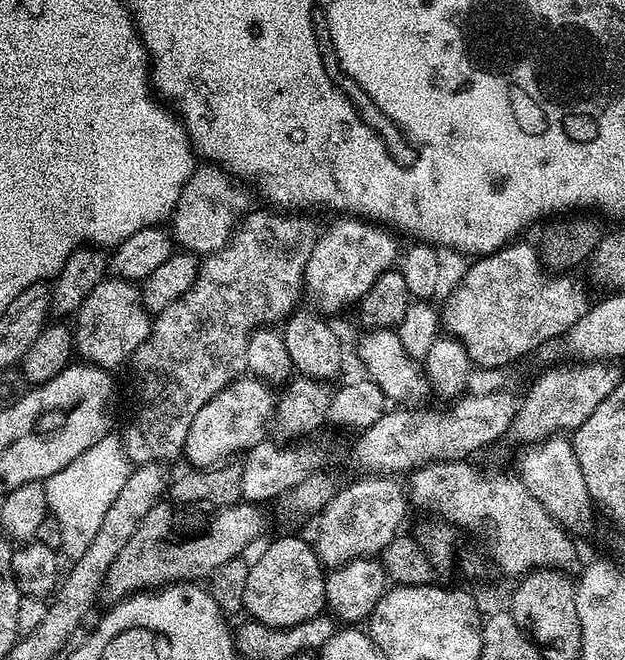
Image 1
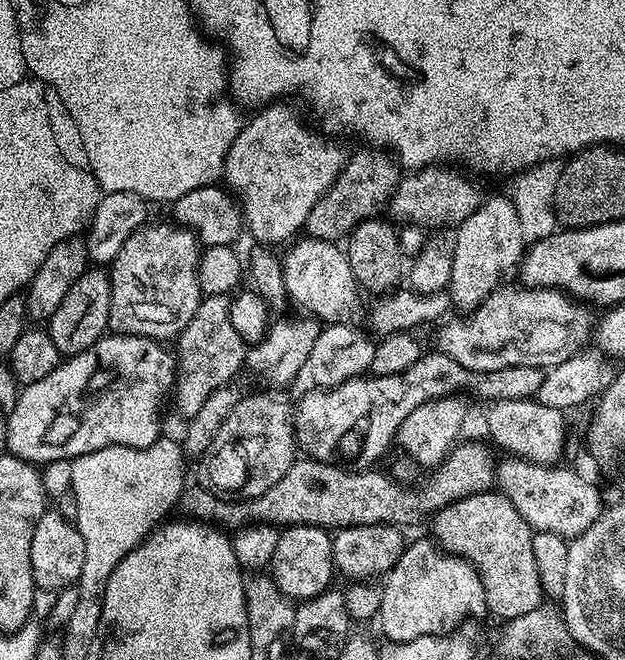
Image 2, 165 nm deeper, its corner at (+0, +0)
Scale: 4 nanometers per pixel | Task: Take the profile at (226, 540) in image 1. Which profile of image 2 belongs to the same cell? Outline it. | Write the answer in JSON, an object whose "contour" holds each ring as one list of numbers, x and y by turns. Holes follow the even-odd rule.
{"contour":[[463,442,457,443,450,453,447,455,445,460,442,463,433,469,432,475,424,484,420,485,419,488,410,488,408,486,404,486,390,477,376,472,377,470,349,470,338,464,327,464,326,462,322,462,321,460,310,460,307,458,298,458,296,461,290,466,290,470,286,470,286,474,282,478,278,478,278,482,274,482,270,485,269,488,265,488,264,493,260,496,253,496,251,498,240,498,237,499,237,504,235,504,232,500,224,500,228,498,221,498,217,493,211,490,195,490,196,492,192,492,192,490,185,491,184,495,180,497,179,507,189,508,190,511,196,512,200,508,200,516,199,519,204,522,211,522,213,525,219,526,224,530,237,530,243,528,245,525,251,524,268,524,273,526,291,526,293,524,305,524,306,526,314,526,315,528,322,528,325,530,339,530,341,528,348,527,362,527,367,524,370,525,394,525,399,528,407,528,406,526,410,524,416,524,420,520,424,519,426,516,431,517,434,513,438,512,440,509,445,507,446,505,458,501,458,499,464,499,466,497,470,497,470,495,476,495,480,492,489,491,493,484,495,483,495,459,492,460,492,456,489,450,482,444,478,442]]}

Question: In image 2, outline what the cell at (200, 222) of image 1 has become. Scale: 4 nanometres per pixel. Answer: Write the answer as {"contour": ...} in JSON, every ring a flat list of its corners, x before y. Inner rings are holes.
{"contour":[[280,100,257,111,253,115,255,117,249,124,247,121,234,138,224,163,223,183,238,201,239,209,243,213,243,227,247,235,253,236,252,240,257,245,277,246,283,240,291,241,297,235,295,232,304,228,306,218,310,218,310,210,314,210,326,190,330,190,330,186,343,170,346,159,346,152,334,141,311,132,304,125,299,112,288,104,291,103]]}

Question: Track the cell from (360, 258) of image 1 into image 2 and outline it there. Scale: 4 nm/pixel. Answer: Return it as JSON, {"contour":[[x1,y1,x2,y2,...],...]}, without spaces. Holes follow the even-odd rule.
{"contour":[[429,166,411,173,406,182,401,182,388,201,387,211,392,211,391,219,400,220,401,225,419,225,424,230,430,228,455,229,466,221,470,214,478,210,486,199,486,192,480,189,476,180,471,180,456,166]]}

